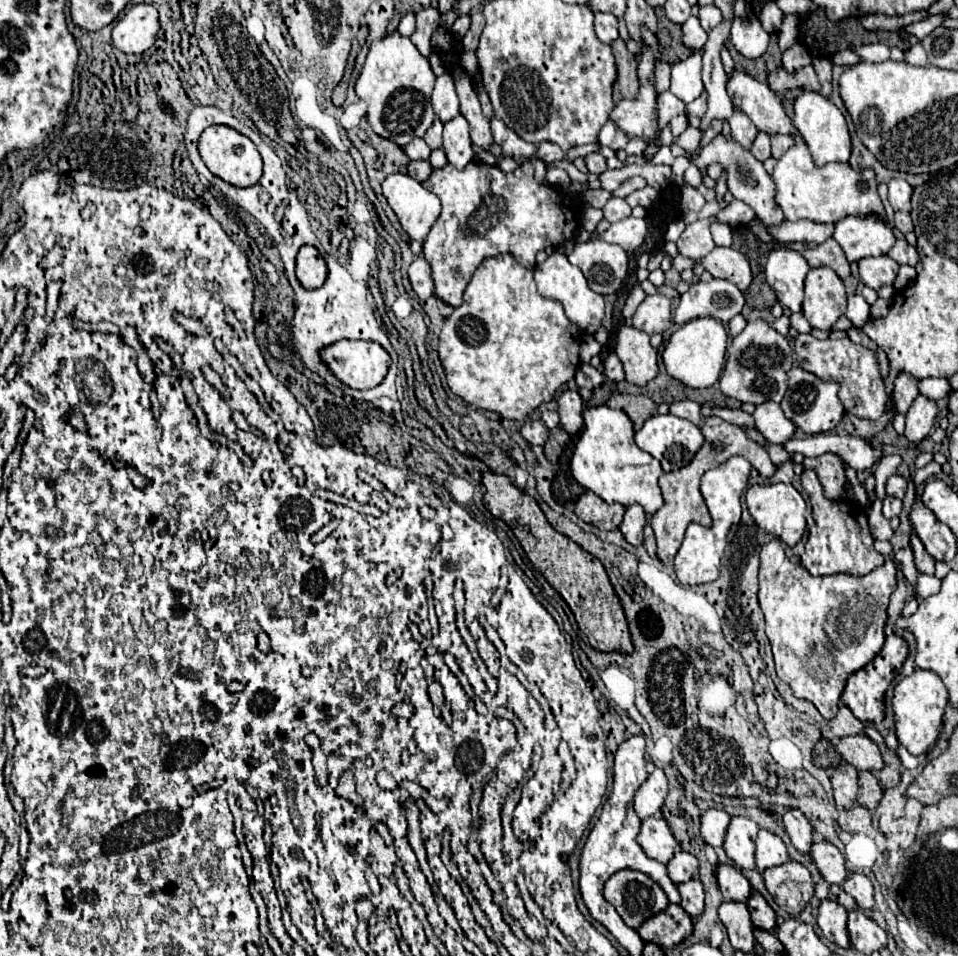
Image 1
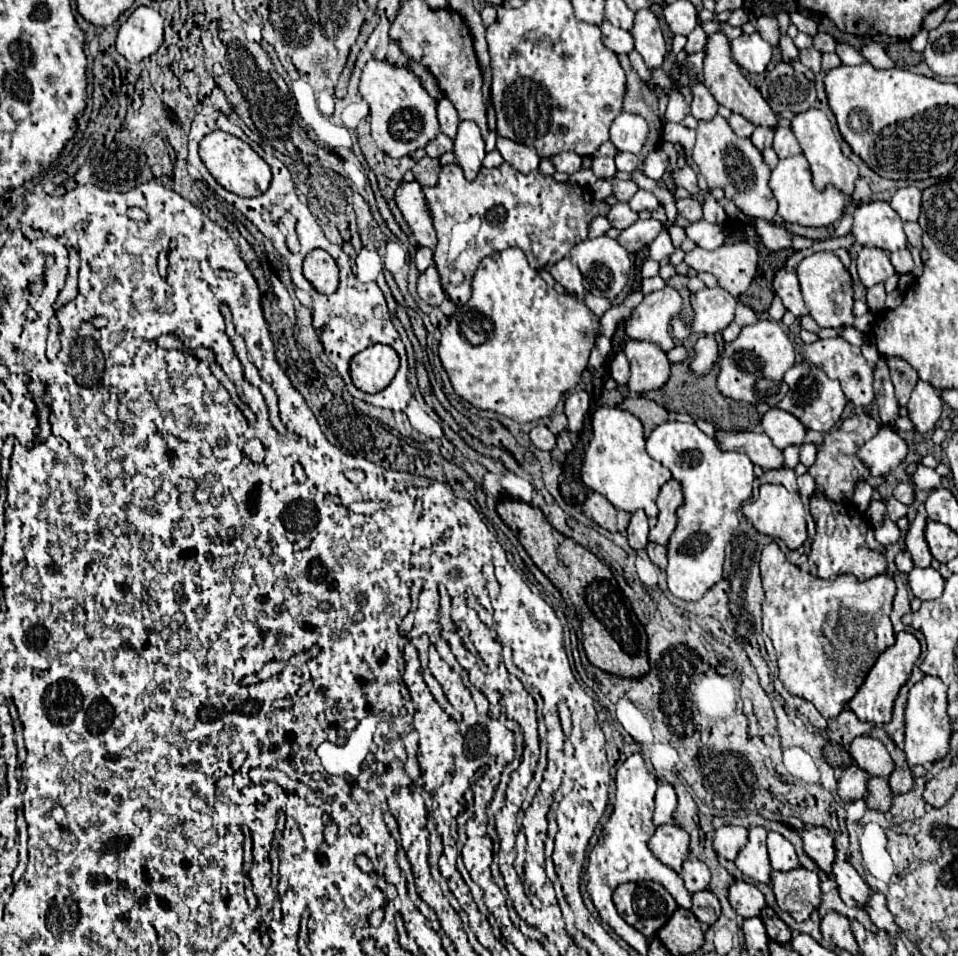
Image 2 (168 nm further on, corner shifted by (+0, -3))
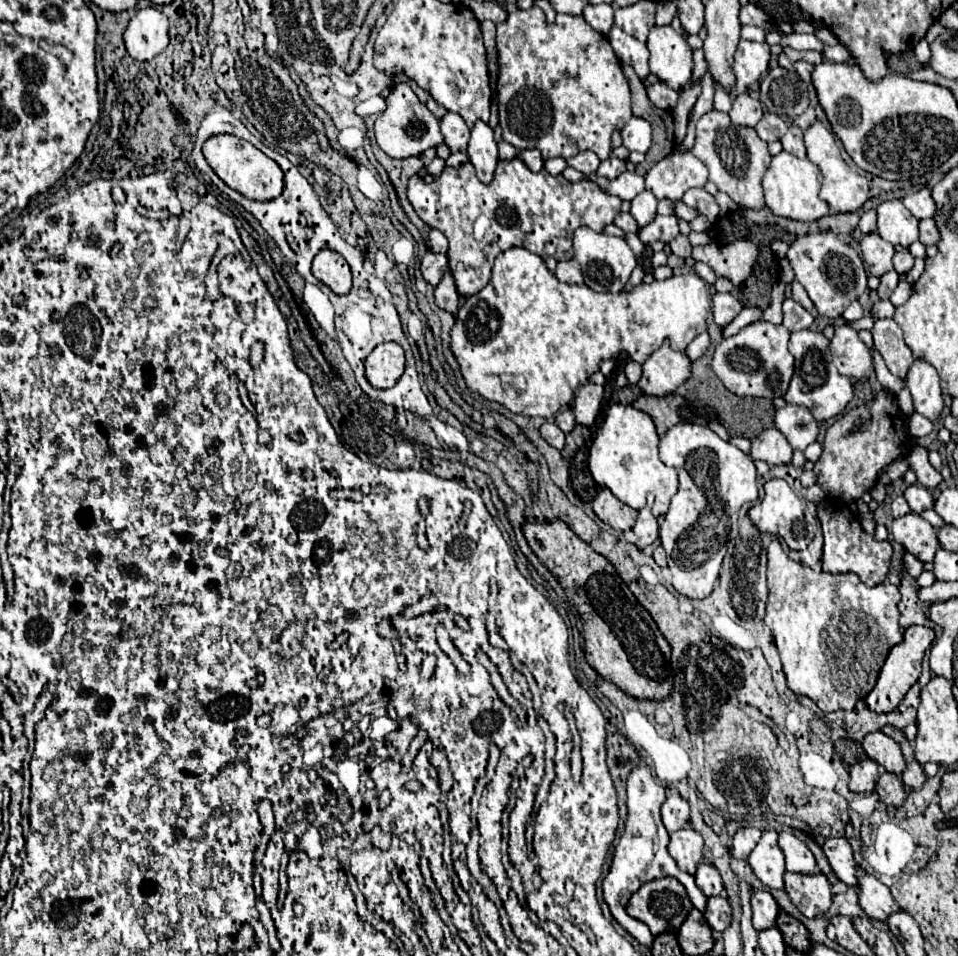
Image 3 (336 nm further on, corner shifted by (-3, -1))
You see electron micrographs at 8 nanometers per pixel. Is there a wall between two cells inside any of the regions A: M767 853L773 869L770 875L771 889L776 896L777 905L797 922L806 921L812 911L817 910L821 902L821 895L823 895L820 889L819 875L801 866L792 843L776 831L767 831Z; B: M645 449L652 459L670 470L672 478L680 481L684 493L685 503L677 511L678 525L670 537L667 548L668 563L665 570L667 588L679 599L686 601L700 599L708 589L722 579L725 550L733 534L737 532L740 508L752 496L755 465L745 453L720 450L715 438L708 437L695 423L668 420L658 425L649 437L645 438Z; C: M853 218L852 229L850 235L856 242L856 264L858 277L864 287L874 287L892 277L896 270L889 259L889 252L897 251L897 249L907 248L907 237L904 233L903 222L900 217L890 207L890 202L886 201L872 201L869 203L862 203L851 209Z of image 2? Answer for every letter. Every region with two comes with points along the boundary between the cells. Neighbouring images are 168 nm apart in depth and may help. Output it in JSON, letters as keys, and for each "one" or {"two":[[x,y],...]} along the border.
{"A":{"two":[[800,866],[784,871],[773,870]]},"B":"one","C":{"two":[[858,249],[865,246],[881,248],[888,252]]}}

